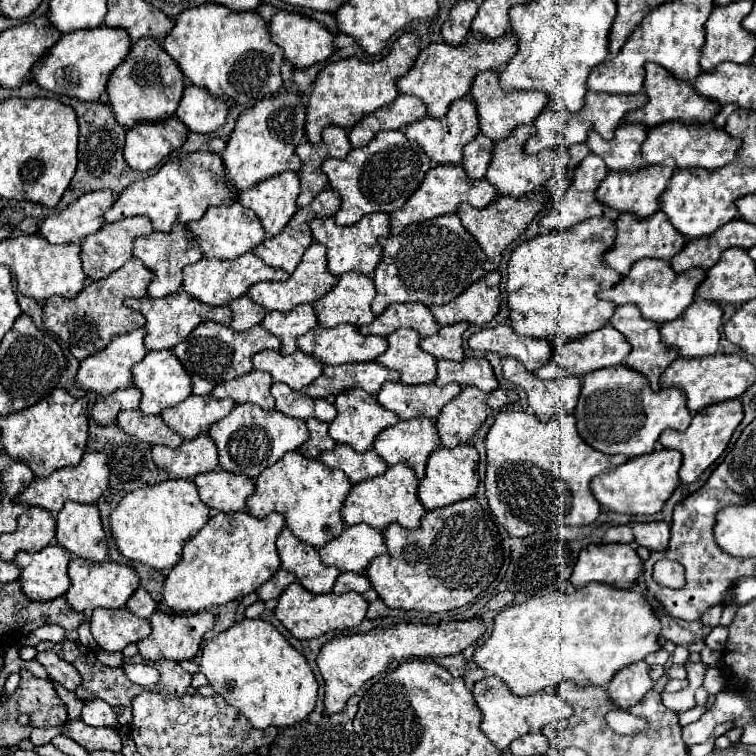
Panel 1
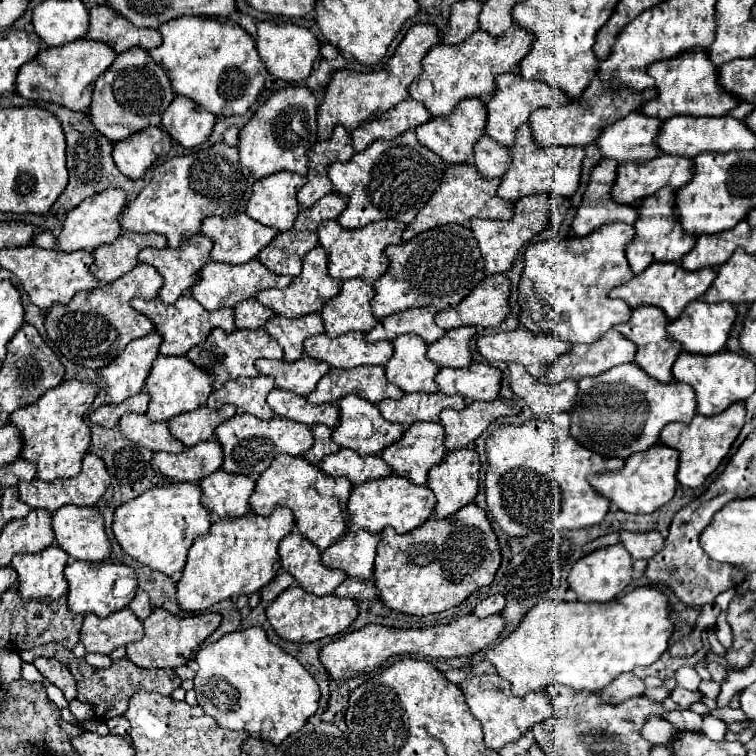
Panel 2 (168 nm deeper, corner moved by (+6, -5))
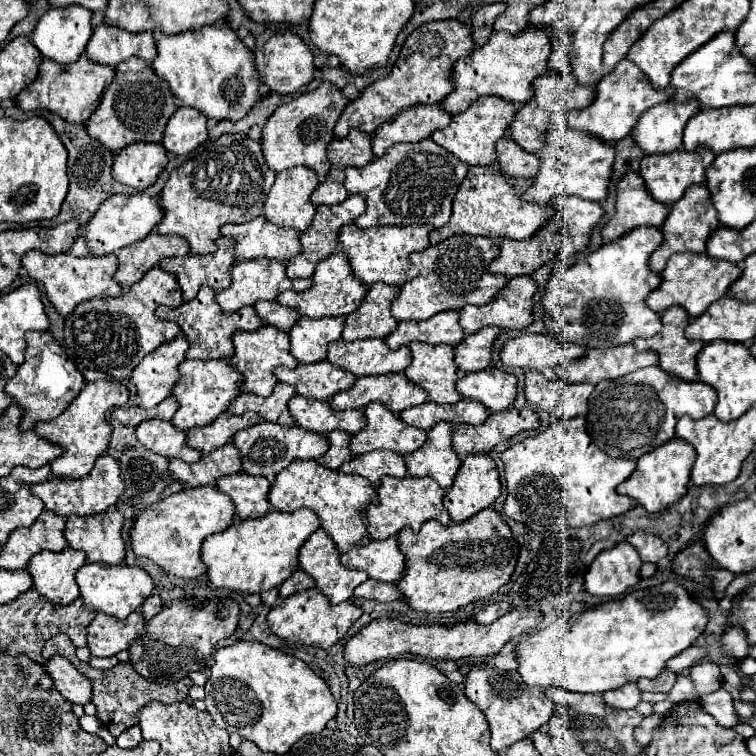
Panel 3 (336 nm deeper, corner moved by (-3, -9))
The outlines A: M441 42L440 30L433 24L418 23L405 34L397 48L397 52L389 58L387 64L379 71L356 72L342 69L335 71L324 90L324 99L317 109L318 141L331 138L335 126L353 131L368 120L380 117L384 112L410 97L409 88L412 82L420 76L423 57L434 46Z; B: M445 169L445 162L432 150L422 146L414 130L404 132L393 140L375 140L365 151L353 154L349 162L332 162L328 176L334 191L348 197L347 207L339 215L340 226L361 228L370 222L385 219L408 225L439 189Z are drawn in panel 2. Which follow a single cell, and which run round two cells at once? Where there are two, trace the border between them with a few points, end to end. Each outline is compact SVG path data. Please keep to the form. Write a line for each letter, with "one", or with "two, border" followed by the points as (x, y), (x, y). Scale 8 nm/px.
A: one
B: one

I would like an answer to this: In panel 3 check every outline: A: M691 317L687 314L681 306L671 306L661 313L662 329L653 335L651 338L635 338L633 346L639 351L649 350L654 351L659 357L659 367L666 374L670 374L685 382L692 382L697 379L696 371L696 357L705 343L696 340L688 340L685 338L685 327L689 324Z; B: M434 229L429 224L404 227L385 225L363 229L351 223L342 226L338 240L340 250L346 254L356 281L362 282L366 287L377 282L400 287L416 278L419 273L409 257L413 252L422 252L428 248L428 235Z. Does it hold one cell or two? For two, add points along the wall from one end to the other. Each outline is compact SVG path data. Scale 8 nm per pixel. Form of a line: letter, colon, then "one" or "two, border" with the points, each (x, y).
A: one
B: one

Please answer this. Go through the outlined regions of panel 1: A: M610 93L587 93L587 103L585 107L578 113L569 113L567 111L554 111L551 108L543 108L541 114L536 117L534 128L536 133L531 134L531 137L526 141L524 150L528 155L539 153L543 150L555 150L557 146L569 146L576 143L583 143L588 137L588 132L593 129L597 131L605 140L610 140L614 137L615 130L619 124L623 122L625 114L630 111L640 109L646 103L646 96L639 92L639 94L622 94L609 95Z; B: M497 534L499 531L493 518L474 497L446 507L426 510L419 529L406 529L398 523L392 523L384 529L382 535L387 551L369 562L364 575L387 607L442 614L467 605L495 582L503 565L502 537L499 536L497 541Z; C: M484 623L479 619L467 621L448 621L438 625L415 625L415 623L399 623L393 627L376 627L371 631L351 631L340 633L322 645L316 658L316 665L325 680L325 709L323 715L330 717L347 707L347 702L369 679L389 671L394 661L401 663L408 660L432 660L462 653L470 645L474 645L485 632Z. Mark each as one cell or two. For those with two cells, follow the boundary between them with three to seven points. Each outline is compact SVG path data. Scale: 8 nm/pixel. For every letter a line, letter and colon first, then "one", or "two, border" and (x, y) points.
A: one
B: one
C: one

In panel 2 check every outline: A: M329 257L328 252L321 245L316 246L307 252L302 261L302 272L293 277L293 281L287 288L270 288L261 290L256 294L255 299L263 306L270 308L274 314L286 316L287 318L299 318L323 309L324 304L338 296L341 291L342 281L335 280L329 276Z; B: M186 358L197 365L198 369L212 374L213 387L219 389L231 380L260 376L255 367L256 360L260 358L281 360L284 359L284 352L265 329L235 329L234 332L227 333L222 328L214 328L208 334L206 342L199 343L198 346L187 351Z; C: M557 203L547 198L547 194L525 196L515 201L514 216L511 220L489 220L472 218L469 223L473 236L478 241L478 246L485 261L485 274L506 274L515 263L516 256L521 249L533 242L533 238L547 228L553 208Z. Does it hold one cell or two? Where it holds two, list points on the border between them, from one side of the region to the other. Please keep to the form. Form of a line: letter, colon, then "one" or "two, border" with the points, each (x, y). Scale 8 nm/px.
A: one
B: one
C: one

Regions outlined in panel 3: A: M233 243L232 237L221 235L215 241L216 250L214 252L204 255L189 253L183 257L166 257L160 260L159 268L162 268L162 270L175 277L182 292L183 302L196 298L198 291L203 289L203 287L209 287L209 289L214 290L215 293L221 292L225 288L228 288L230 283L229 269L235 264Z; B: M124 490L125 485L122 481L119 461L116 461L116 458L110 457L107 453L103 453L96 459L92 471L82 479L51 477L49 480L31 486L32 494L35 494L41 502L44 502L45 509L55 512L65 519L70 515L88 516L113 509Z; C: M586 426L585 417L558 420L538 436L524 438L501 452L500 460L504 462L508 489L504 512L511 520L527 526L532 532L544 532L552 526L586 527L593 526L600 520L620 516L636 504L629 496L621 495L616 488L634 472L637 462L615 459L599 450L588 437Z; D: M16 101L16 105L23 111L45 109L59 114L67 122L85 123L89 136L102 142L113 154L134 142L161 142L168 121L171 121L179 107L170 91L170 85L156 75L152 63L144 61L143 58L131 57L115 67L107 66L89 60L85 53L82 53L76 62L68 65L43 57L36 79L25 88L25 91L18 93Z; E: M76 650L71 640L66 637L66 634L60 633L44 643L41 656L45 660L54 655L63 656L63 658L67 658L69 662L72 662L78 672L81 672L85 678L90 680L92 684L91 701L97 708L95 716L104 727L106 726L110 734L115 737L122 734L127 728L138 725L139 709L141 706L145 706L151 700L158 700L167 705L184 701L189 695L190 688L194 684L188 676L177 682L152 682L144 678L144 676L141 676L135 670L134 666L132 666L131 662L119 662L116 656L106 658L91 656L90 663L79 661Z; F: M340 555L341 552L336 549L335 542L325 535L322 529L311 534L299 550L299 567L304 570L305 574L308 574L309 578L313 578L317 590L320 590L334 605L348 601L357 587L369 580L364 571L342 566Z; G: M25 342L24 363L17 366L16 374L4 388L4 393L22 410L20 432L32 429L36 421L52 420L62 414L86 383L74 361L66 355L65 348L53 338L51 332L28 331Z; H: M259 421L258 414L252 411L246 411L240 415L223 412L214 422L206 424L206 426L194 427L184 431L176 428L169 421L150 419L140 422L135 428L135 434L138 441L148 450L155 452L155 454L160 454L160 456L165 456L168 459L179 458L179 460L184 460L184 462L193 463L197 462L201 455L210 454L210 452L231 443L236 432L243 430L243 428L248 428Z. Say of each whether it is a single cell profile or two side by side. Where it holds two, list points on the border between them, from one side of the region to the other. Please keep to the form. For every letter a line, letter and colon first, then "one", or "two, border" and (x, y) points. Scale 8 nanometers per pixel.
A: one
B: one
C: one
D: two, border (115, 67), (115, 73), (111, 81), (106, 86), (97, 106), (85, 123)
E: two, border (119, 662), (112, 667), (102, 670), (88, 663)
F: one
G: one
H: two, border (186, 431), (186, 442), (201, 454)

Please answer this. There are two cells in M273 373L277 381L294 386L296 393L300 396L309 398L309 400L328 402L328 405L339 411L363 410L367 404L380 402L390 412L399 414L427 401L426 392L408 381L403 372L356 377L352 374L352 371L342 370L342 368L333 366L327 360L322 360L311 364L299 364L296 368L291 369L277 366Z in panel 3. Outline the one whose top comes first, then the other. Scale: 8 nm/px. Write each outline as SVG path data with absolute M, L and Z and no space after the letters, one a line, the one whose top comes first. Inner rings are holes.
M327 360L311 364L299 364L296 368L277 366L273 370L277 381L291 384L296 393L309 400L331 401L332 396L351 388L357 379L352 371L333 366Z
M397 372L357 377L351 388L334 394L328 405L339 411L363 410L367 404L380 402L390 412L399 414L426 401L426 392L408 381L403 372Z

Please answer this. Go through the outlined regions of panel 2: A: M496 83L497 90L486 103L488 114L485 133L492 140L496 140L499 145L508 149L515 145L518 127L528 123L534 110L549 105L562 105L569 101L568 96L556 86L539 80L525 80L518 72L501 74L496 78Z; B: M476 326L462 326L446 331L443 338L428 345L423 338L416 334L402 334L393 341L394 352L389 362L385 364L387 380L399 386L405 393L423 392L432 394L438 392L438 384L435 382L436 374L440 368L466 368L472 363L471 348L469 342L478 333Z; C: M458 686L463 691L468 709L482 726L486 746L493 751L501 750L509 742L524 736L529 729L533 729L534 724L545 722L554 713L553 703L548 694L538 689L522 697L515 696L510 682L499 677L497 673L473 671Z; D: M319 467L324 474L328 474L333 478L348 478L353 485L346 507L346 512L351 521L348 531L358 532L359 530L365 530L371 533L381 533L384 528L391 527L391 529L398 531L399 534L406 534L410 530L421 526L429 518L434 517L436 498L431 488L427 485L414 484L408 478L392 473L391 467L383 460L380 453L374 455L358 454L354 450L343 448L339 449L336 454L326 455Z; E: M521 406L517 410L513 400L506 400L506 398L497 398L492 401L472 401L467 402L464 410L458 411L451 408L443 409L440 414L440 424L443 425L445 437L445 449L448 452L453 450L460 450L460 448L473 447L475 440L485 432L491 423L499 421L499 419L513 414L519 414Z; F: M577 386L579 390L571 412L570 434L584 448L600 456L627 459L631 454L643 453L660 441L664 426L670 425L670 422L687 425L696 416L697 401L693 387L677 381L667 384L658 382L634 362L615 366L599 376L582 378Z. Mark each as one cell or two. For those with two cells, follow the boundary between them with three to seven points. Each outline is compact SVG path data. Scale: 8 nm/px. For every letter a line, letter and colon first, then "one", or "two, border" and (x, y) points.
A: one
B: two, border (428, 345), (426, 355), (440, 367)
C: one
D: two, border (392, 474), (374, 477), (363, 483), (353, 485)
E: one
F: one

